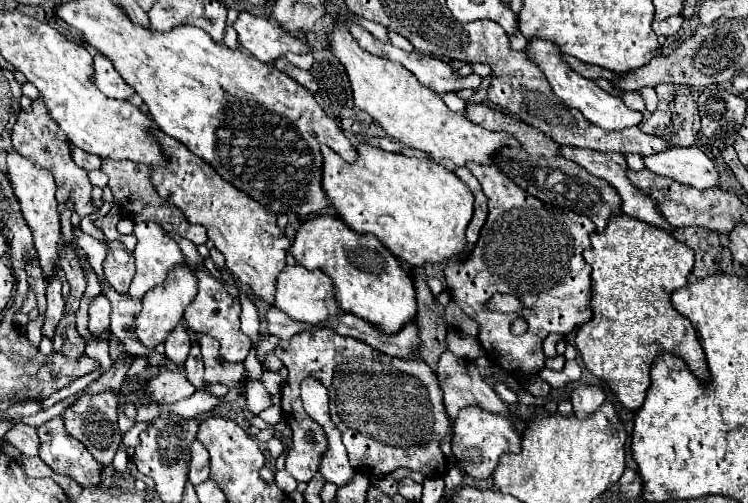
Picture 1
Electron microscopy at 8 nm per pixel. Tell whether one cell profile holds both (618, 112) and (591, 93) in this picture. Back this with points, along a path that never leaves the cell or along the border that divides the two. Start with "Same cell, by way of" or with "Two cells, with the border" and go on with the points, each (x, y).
Same cell, by way of (602, 107)

